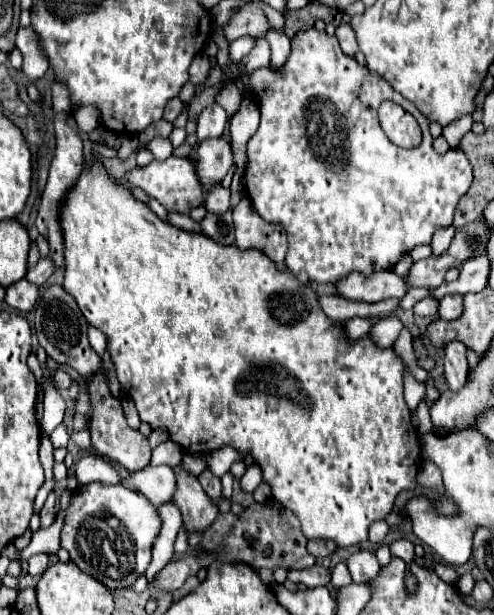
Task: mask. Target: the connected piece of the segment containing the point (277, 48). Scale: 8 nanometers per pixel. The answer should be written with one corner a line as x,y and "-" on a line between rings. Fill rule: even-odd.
274,27
264,35
264,39
268,41
268,45
270,45
270,51
272,51
272,65
274,67
280,67
284,61
286,61
286,57
288,57
288,53
290,53
290,39
288,39
288,35
284,33
284,31
276,31

